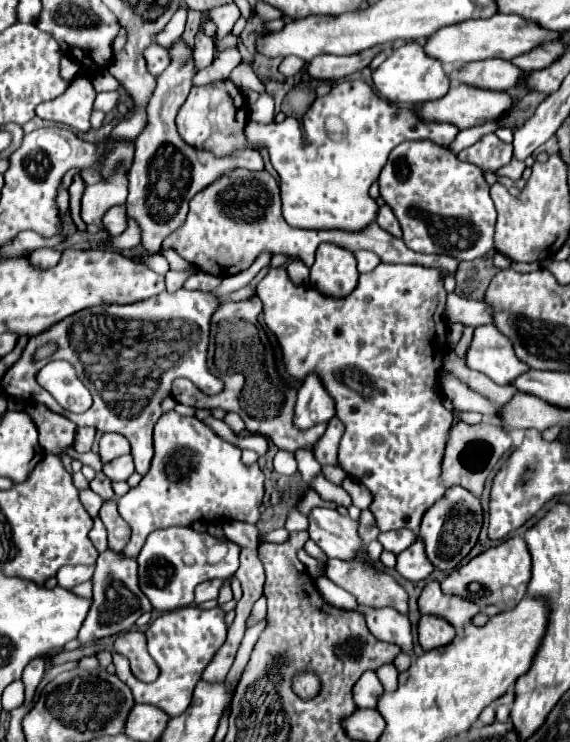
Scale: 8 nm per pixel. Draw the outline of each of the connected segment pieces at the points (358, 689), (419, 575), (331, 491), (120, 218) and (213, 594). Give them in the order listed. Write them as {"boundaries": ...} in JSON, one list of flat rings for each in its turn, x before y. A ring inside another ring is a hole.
{"boundaries":[[[372,670,364,672,354,686,354,700,356,700,358,708,376,708,380,694,384,694,384,688,382,688,376,672,372,672]],[[416,532,416,542,398,556,396,570,412,582,424,580,434,570,432,562,428,562,428,556,424,554,424,542,418,532]],[[318,476,312,484,312,488,324,498,324,500,330,500,330,502,336,502,338,506,344,506,348,508,352,504,352,498,348,496,348,492,342,488,342,486,336,486,332,482,328,482,324,476]],[[112,206,104,216,102,216,102,224,110,234,120,234,124,230,124,216,126,210,124,206],[114,228,114,230,112,230]],[[214,578,212,582,204,582,200,586,196,586,196,594,194,594,194,602,200,604,200,602,206,602,206,600,216,600,218,598,218,592,222,588,224,580,220,578]]]}

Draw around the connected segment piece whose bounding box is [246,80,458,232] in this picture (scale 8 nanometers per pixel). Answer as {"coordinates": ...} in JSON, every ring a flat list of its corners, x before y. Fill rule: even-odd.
{"coordinates":[[346,80,334,84,328,96,316,98,316,104,310,106,302,122,296,118,286,118,284,122,272,122,272,124,248,122,246,126,248,142,268,148,272,166,276,166,274,170,280,176,284,220,296,228,344,230,344,232,356,232,376,222,378,204,374,198,370,198,368,190,380,176,380,170,386,164,388,154,396,144,404,140,432,140,440,146,448,146,456,138,456,134,458,134,456,126,448,126,448,122,424,122,422,118,416,118,416,114,412,114,410,108,400,108,382,100,362,80],[330,120,344,124,344,128,340,126,338,134,332,134,328,130]]}

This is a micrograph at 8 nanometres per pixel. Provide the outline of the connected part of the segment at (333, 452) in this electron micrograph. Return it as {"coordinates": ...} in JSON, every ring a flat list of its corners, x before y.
{"coordinates":[[334,416,330,420,330,428,324,432,320,442,316,442,316,446,312,448,320,466,340,466,338,464,338,442,342,438,342,432,344,432,344,424]]}

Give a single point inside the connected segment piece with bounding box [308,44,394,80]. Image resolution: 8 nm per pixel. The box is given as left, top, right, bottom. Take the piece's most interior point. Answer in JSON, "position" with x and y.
{"position":[326,67]}

